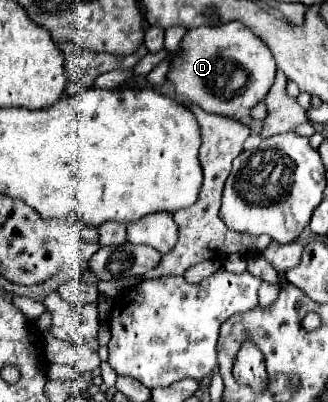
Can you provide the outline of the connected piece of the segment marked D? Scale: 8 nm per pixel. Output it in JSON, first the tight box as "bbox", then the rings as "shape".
{"bbox":[167,22,275,116],"shape":[[[241,22],[223,26],[199,26],[187,30],[179,42],[177,58],[171,60],[167,80],[173,84],[175,96],[183,96],[219,116],[237,116],[239,110],[251,110],[263,100],[275,80],[275,58],[269,46]]]}

